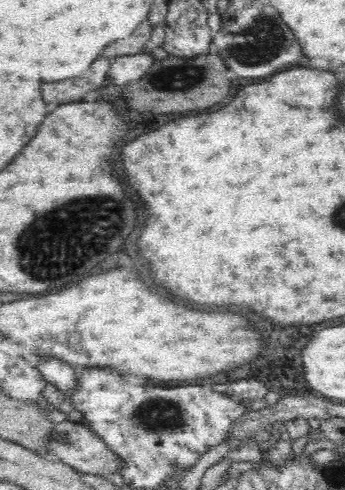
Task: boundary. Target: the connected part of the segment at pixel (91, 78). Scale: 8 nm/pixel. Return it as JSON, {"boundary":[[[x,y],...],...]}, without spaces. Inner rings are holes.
{"boundary":[[[105,57],[95,59],[91,69],[83,73],[81,77],[75,77],[75,81],[59,81],[59,83],[43,83],[43,99],[45,103],[75,103],[95,95],[106,85],[109,61]]]}

